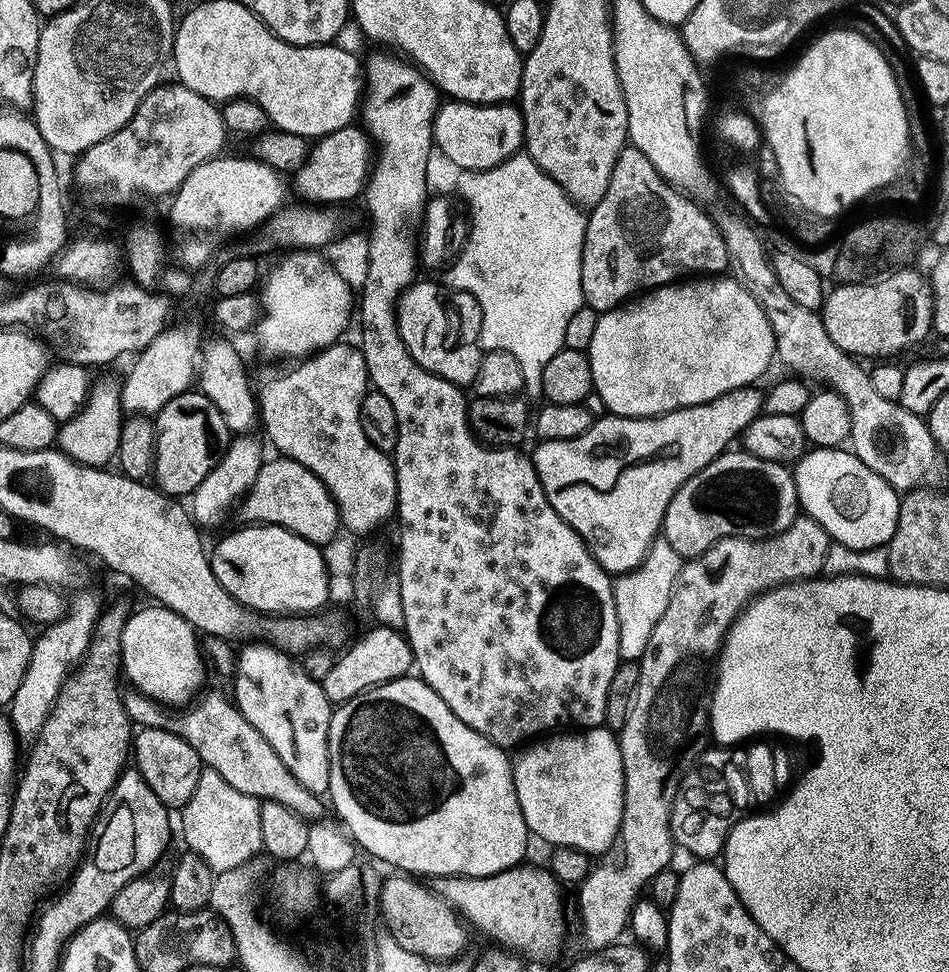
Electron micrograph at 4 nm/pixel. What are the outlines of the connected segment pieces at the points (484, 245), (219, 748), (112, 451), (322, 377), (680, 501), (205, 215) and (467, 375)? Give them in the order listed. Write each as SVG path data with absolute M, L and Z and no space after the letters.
M525 152L516 153L486 171L464 170L457 176L458 190L470 208L471 224L460 257L458 252L447 269L448 280L458 291L469 292L480 307L479 347L514 354L518 366L522 366L523 395L529 401L539 401L544 395L542 370L546 370L546 362L564 347L570 318L585 307L582 250L587 215Z
M137 690L124 692L124 705L133 725L140 728L167 728L176 732L186 742L190 742L194 750L198 750L198 758L203 767L217 771L243 795L255 796L261 802L282 802L282 806L294 810L294 814L309 822L321 819L326 812L325 801L317 793L306 790L306 786L302 786L302 782L290 774L286 762L274 754L274 746L270 746L270 742L266 742L266 738L262 738L262 734L258 734L250 722L246 722L240 709L229 697L227 700L220 692L206 692L195 702L189 703L181 711L185 712L176 717L168 716L169 709L164 704Z
M108 376L91 385L88 401L79 412L63 421L58 428L58 448L71 460L87 464L89 468L104 468L117 459L119 436L122 434L126 413L121 407L120 394L122 384L119 379Z
M337 342L301 359L297 368L276 376L258 388L258 416L281 457L306 466L328 487L340 511L340 523L352 532L372 532L397 515L396 466L385 449L374 446L364 429L364 397L370 391L366 362L359 347Z
M729 450L696 472L676 491L664 515L662 539L670 542L670 546L674 546L682 558L701 556L711 544L727 536L764 540L767 536L782 534L782 530L796 521L800 511L796 478L791 467L778 461L763 461L745 450Z
M221 154L215 160L202 162L182 182L182 186L176 189L171 197L172 209L168 216L172 224L180 232L205 232L208 236L228 236L224 238L236 238L241 234L251 233L260 227L264 221L269 220L273 214L285 207L284 180L285 177L279 171L266 165L257 158L247 160L244 156L228 156Z
M417 279L405 290L396 301L396 321L402 342L418 366L446 378L451 384L475 385L480 369L481 349L475 343L463 344L460 341L460 324L444 305L444 296L434 281Z

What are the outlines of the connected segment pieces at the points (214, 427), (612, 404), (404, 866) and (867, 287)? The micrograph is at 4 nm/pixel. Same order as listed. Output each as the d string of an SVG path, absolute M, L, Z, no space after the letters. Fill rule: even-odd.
M189 390L170 398L170 402L162 411L155 413L156 448L154 484L160 491L173 498L188 498L196 491L196 488L210 474L212 467L220 461L224 451L230 443L230 433L222 414L210 398L206 398L199 390Z
M696 278L691 282L673 282L670 284L664 285L663 288L653 288L643 294L637 295L634 302L625 303L619 308L613 308L612 311L603 313L601 315L600 321L598 322L598 330L594 330L594 342L590 342L588 347L588 361L592 367L592 387L594 389L595 395L598 397L600 395L600 400L605 404L607 411L609 413L618 415L618 416L660 416L664 412L673 412L679 408L685 408L686 406L694 406L695 404L701 404L702 402L710 402L714 398L718 398L722 394L726 394L730 390L735 388L746 388L757 383L756 379L771 366L772 362L774 363L774 357L776 356L776 344L774 330L771 329L770 322L767 320L766 314L763 312L762 306L757 302L744 288L743 284L739 279L733 278L733 280L704 280L708 278Z
M409 674L401 680L391 680L385 684L379 684L376 688L368 688L362 694L350 698L344 704L335 705L330 718L330 730L328 731L328 757L330 758L330 782L328 783L327 799L330 808L337 812L339 823L346 829L348 835L361 849L364 848L372 856L377 856L384 864L393 864L393 869L404 874L415 874L420 878L434 876L493 876L507 868L517 867L528 848L530 833L526 826L526 818L522 814L522 806L518 806L518 794L512 777L513 761L508 760L509 753L499 748L494 742L490 742L478 730L466 726L438 698L438 694L426 681Z
M905 266L881 275L866 284L837 283L836 289L824 297L822 317L830 338L846 353L856 358L862 356L882 356L878 358L896 358L899 352L923 342L932 332L932 290L927 279L915 272L915 267Z

